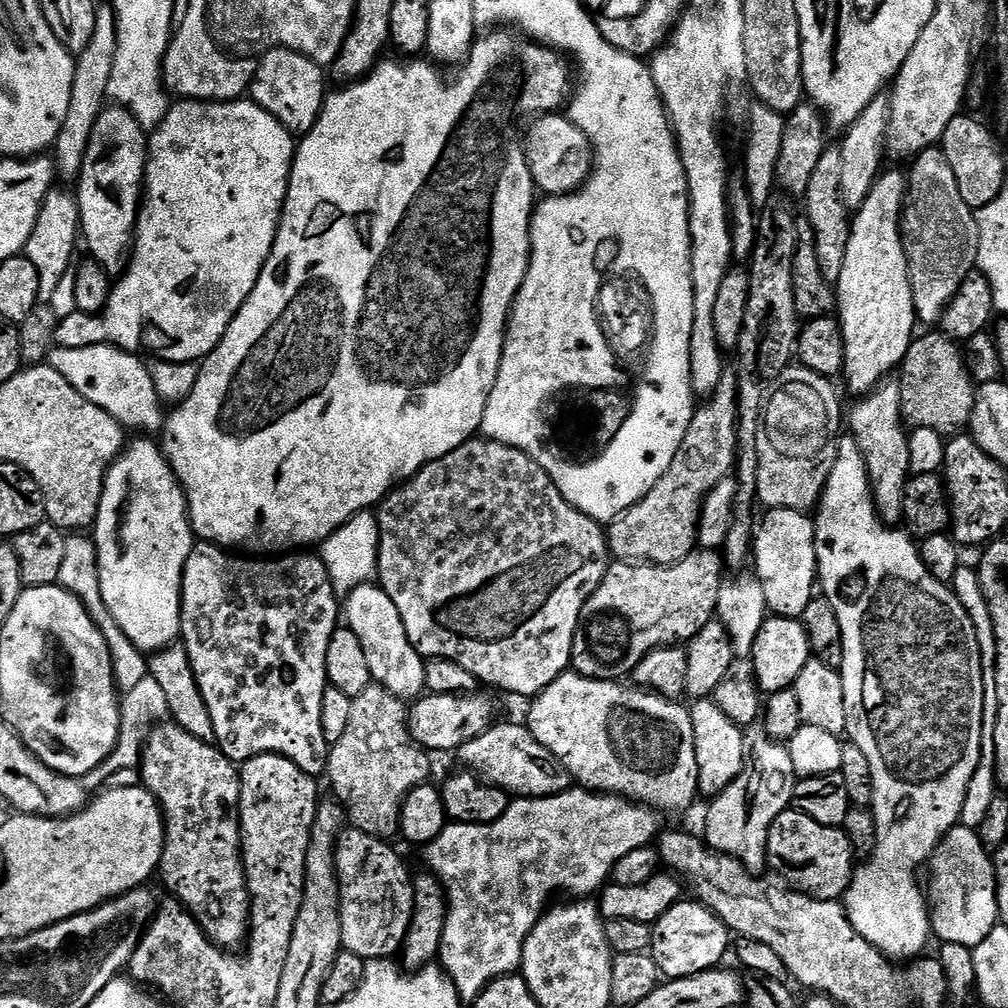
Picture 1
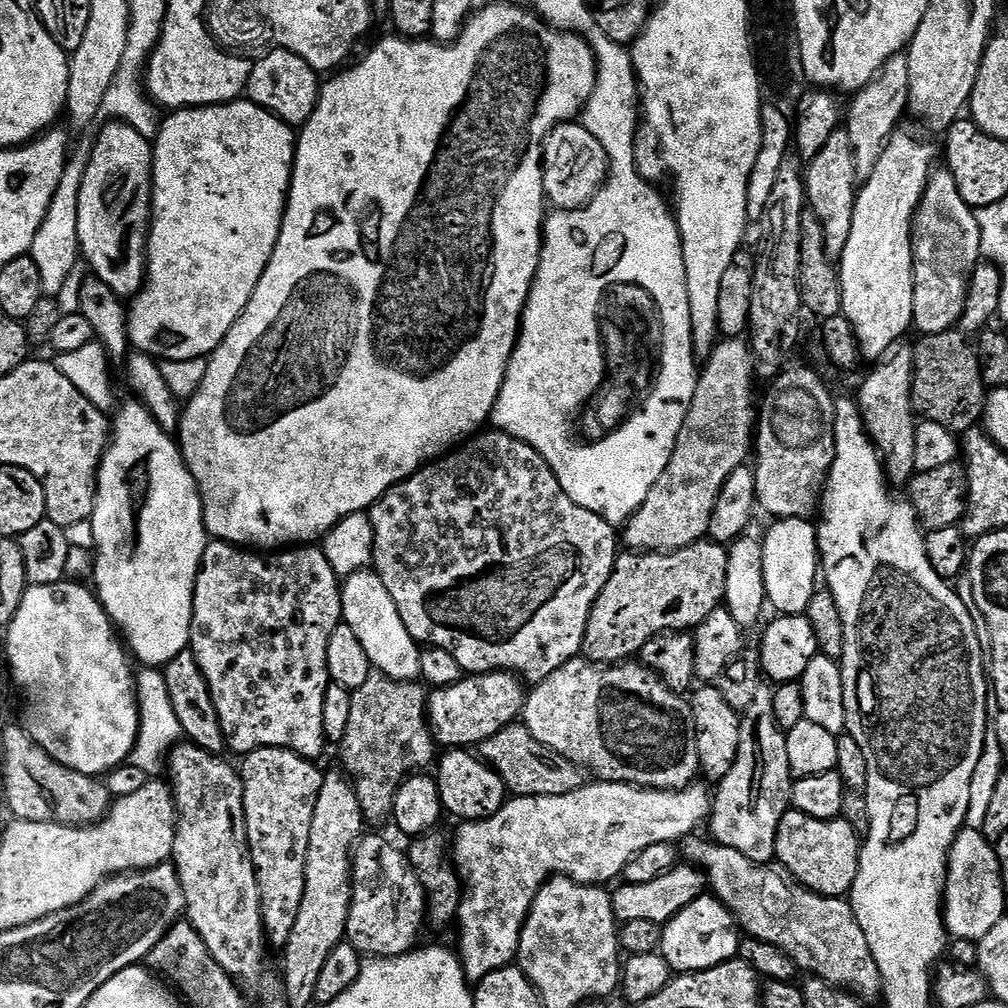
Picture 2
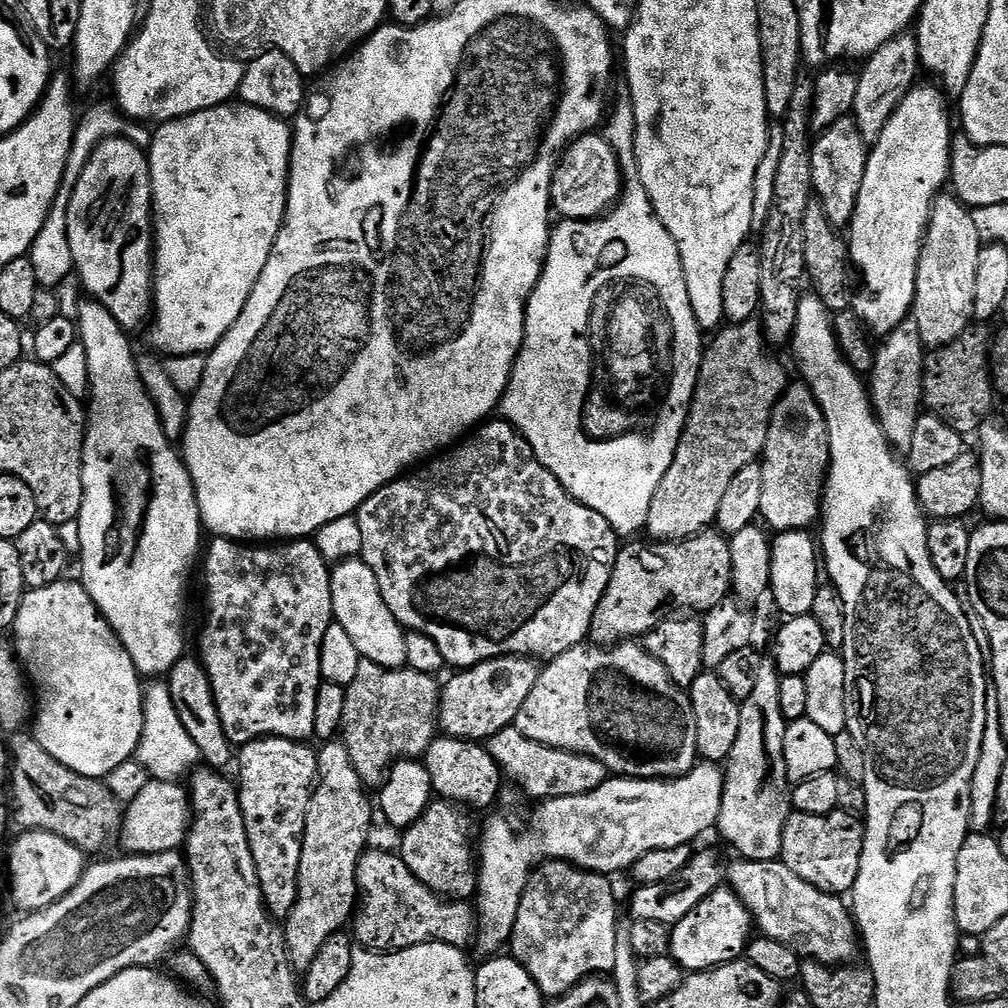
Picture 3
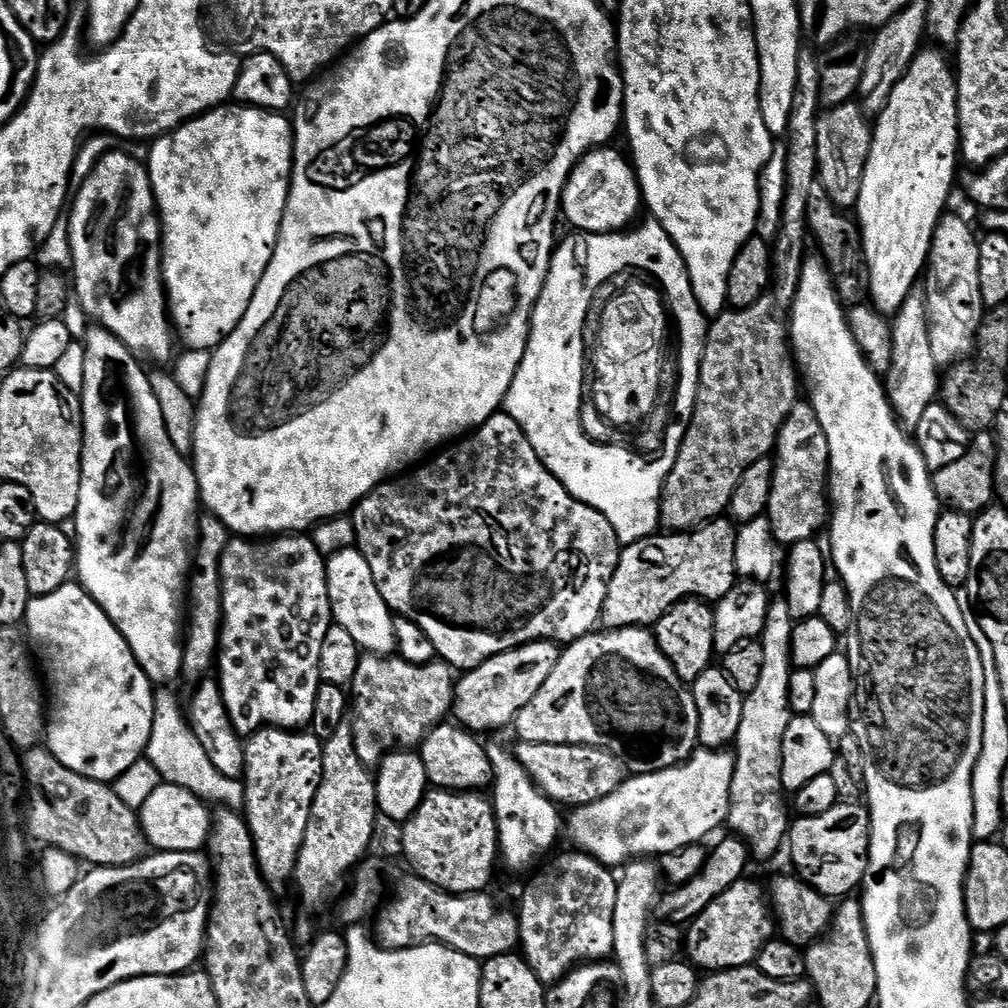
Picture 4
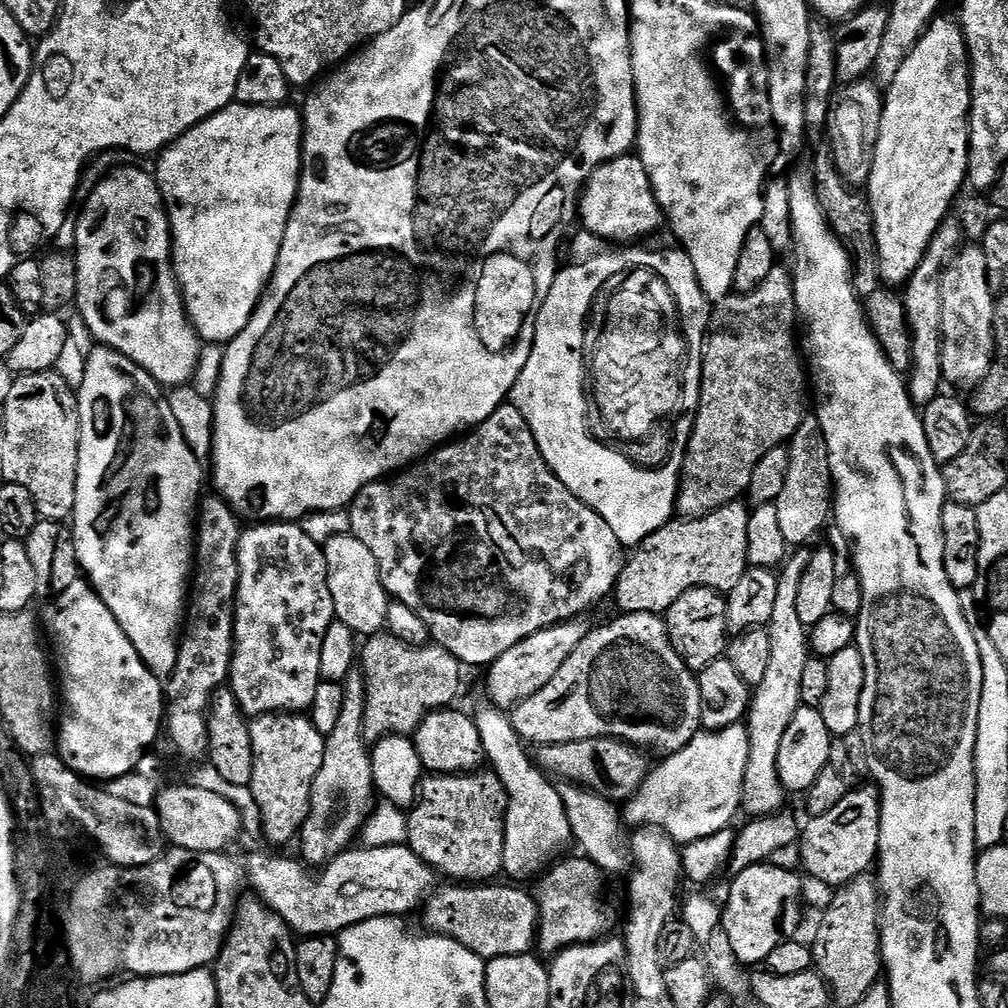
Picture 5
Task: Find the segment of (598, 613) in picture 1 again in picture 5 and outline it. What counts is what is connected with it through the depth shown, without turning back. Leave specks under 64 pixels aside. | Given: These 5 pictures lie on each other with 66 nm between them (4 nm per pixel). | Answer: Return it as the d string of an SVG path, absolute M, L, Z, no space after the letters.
M733 502L705 516L673 519L647 536L633 551L636 553L627 557L616 579L614 601L620 607L619 611L624 614L664 614L691 588L710 588L721 594L729 593L750 568L747 556L749 515L747 503Z

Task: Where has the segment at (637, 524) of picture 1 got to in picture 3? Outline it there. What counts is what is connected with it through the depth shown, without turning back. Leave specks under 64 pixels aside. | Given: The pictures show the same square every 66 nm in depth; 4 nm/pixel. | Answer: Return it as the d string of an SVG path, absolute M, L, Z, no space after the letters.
M750 319L745 324L728 324L713 336L716 337L713 338L712 345L709 348L707 345L702 352L700 380L696 383L692 407L688 410L688 424L678 442L676 457L650 502L646 532L656 542L687 540L689 536L700 535L715 521L718 506L722 506L722 498L726 495L730 482L738 478L743 468L757 463L763 457L772 411L790 387L787 370L774 357L768 356L770 345L763 327L755 319Z

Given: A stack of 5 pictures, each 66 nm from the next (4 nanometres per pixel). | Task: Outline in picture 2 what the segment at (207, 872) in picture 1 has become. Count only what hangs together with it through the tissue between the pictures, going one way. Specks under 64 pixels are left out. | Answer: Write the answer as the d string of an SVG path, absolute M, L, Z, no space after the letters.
M181 742L168 753L166 757L166 777L167 783L170 785L172 793L172 801L176 803L176 833L174 834L174 846L170 863L178 874L178 882L182 886L182 894L184 895L184 907L186 909L187 923L191 924L194 931L200 936L202 942L206 946L206 950L214 958L214 962L218 962L218 966L236 981L241 989L247 990L249 993L256 992L264 984L264 979L268 976L268 964L264 961L264 948L266 949L266 933L264 930L264 920L260 914L260 887L258 886L258 878L256 871L252 865L252 857L248 851L248 831L246 830L246 822L244 821L244 783L240 780L239 771L234 767L231 768L226 761L215 752L207 752L199 746L191 742Z

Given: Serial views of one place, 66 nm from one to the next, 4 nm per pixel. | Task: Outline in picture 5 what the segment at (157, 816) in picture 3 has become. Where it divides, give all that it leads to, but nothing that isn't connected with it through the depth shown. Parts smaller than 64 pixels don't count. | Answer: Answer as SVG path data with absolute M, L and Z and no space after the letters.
M191 782L161 787L154 800L154 809L160 818L163 839L172 848L195 852L224 852L227 844L240 832L242 813L235 804L226 802L210 790L196 788Z

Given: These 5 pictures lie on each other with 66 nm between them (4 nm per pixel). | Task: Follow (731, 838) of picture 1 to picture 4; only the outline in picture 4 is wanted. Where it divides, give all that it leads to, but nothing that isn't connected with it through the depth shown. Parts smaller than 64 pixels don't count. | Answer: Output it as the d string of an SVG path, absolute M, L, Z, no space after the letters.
M776 599L769 605L764 629L760 635L763 646L762 675L758 686L744 697L742 726L734 741L736 765L732 771L730 807L727 827L732 827L737 837L748 845L753 857L768 860L783 849L790 827L790 804L784 801L786 789L782 782L782 738L786 738L786 726L794 715L790 708L790 674L792 662L792 632L795 621L785 599Z

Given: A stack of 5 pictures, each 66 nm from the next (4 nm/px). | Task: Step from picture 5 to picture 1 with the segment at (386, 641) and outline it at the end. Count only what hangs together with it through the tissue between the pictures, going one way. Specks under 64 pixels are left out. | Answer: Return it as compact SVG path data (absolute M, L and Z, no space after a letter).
M375 682L369 684L362 694L352 697L346 734L331 745L328 753L326 780L332 783L331 795L336 803L344 807L347 823L385 842L391 841L391 836L395 837L400 831L402 806L408 792L420 784L429 783L431 776L428 775L432 772L433 757L408 732L408 709L409 705L399 696L390 694L390 690Z

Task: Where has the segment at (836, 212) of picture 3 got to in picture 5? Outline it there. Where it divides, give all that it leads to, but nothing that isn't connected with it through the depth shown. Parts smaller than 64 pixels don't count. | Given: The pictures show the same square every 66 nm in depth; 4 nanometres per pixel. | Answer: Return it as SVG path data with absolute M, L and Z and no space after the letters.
M872 78L837 87L832 93L832 103L828 106L826 142L832 151L838 174L850 188L863 189L872 173L885 99L881 85Z

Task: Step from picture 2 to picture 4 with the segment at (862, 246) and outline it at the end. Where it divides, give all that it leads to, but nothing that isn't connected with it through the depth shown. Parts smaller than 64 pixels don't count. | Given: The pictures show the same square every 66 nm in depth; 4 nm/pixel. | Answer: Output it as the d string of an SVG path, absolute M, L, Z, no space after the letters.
M921 51L912 62L912 67L900 79L898 86L888 96L888 103L879 109L880 121L875 121L872 134L872 149L868 165L862 178L862 194L858 198L854 209L860 225L860 233L864 239L864 262L868 265L868 287L870 289L870 303L885 314L895 314L903 307L908 296L913 295L916 279L921 279L928 263L928 251L932 248L932 236L940 225L941 216L945 215L948 195L952 192L952 183L956 180L956 158L961 155L961 136L959 124L959 102L957 100L957 73L948 65L948 60L940 52Z

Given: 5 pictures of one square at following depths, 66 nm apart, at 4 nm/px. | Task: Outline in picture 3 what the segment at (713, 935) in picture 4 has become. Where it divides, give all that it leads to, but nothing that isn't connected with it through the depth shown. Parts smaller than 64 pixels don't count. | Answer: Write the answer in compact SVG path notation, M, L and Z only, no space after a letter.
M727 886L716 889L710 898L706 898L686 914L676 924L671 925L671 957L679 962L685 973L708 972L723 964L741 959L748 951L749 941L754 936L754 921L736 893Z

